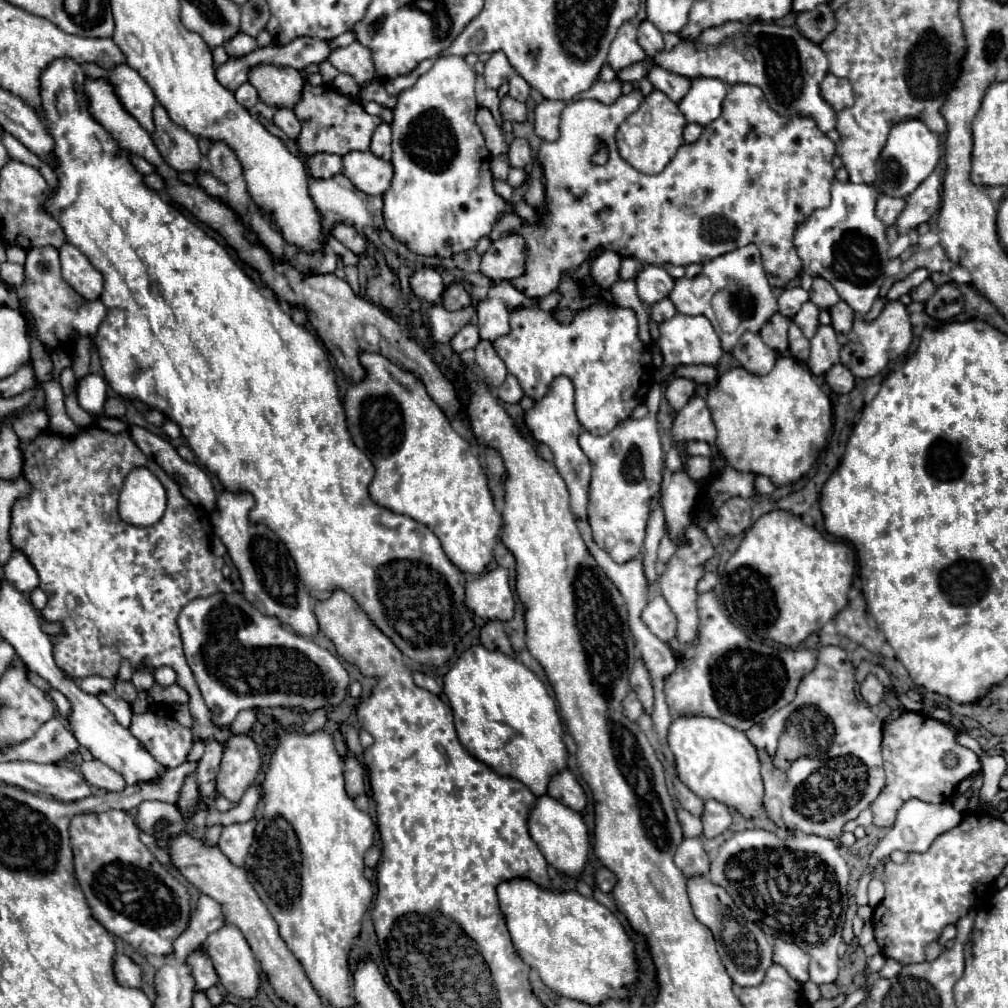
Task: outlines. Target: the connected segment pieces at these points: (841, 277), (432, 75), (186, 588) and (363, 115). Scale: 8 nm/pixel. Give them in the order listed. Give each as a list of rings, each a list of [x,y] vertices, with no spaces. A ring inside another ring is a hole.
[[[833,181],[831,185],[831,205],[825,209],[815,209],[811,213],[811,217],[807,219],[807,223],[803,223],[797,231],[795,231],[795,249],[799,259],[803,261],[803,271],[809,273],[811,277],[823,277],[827,279],[837,295],[849,303],[849,307],[859,313],[865,315],[873,301],[879,295],[879,287],[883,285],[883,267],[889,261],[889,243],[885,239],[885,225],[875,217],[875,203],[877,203],[879,191],[873,185],[855,185],[851,181],[841,183],[841,181]]]
[[[455,55],[439,57],[413,87],[405,89],[397,97],[391,121],[393,179],[389,189],[383,193],[383,219],[387,231],[417,255],[437,255],[447,259],[475,249],[477,241],[489,235],[497,215],[507,209],[507,203],[493,191],[489,151],[475,123],[475,111],[475,71],[463,57]]]
[[[89,427],[77,437],[61,437],[51,431],[41,433],[31,443],[21,443],[25,463],[23,475],[31,481],[33,491],[29,499],[17,499],[11,511],[11,543],[21,549],[33,563],[41,579],[41,589],[47,593],[49,601],[41,611],[43,619],[61,623],[61,633],[49,637],[55,645],[55,663],[69,677],[89,677],[99,675],[115,679],[119,663],[127,659],[131,669],[151,667],[171,667],[177,673],[177,685],[189,695],[189,711],[193,717],[193,739],[205,741],[207,721],[213,713],[205,705],[193,671],[183,655],[181,633],[177,627],[179,611],[197,597],[209,597],[215,593],[235,593],[243,591],[243,583],[223,577],[223,557],[213,555],[209,543],[213,527],[209,513],[193,507],[189,499],[181,495],[181,489],[155,459],[147,457],[131,439],[129,433],[113,435],[99,427]],[[135,467],[147,467],[163,483],[167,491],[165,515],[151,527],[133,527],[121,521],[117,513],[117,499],[127,473]]]
[[[305,83],[303,97],[295,105],[295,115],[301,121],[301,135],[297,139],[297,145],[307,153],[313,155],[317,151],[345,155],[349,151],[367,151],[371,143],[373,131],[383,123],[381,117],[369,115],[363,105],[347,95],[341,95],[337,89],[327,85],[311,85]]]

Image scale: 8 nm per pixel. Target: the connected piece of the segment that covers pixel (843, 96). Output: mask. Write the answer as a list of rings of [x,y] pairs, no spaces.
[[[831,73],[825,75],[825,79],[821,81],[821,95],[837,113],[845,107],[851,107],[855,101],[851,83],[847,79],[837,79]]]

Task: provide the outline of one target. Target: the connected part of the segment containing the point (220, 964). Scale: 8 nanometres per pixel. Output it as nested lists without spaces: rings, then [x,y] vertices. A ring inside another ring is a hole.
[[[225,925],[219,931],[211,933],[203,945],[207,949],[207,953],[213,959],[215,971],[219,975],[219,981],[225,985],[225,989],[241,999],[255,999],[255,995],[259,993],[261,987],[261,979],[259,979],[259,961],[255,959],[247,939],[243,937],[243,933],[233,927],[233,925]]]

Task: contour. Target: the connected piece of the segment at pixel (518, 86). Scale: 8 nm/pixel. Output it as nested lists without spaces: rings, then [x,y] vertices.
[[[513,75],[513,77],[511,77],[511,81],[509,81],[509,95],[511,95],[513,99],[525,103],[527,97],[529,97],[529,89],[531,89],[529,83],[527,83],[521,75]]]

